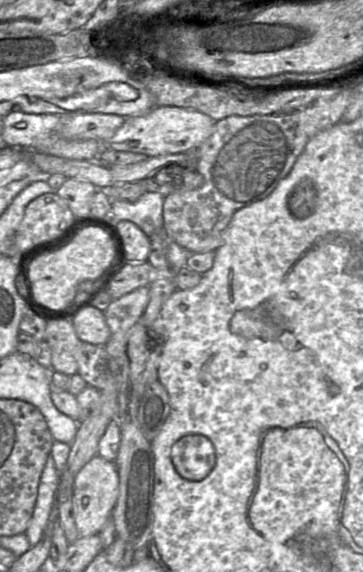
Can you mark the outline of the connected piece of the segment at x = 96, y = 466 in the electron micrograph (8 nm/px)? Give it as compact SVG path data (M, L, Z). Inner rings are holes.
M95 455L76 475L73 514L80 537L98 534L109 521L119 496L119 475L114 462Z

